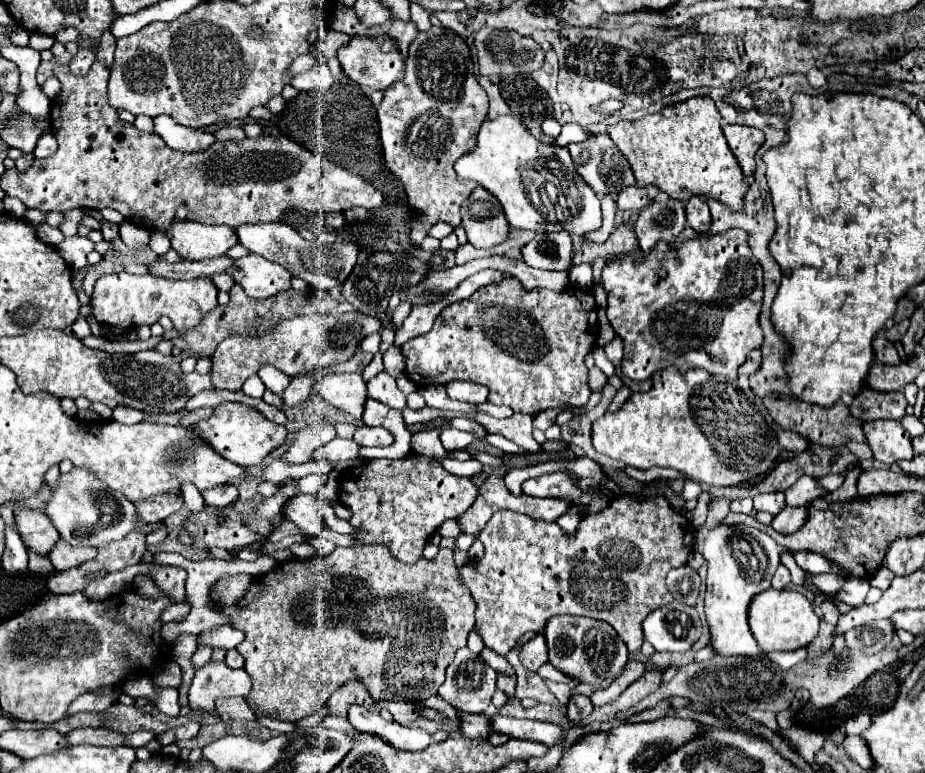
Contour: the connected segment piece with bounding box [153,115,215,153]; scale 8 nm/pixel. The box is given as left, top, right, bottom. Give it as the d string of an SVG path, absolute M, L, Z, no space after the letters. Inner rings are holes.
M161 115L161 117L153 117L153 129L155 133L173 149L179 151L199 151L199 149L207 149L209 145L213 145L215 137L203 129L189 129L185 125L179 125L177 121L173 121L169 115Z

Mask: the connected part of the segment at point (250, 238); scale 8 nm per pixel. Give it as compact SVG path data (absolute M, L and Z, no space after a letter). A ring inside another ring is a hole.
M281 223L241 225L235 229L235 233L239 237L239 243L247 251L263 255L265 259L283 265L293 277L301 277L321 291L337 289L355 267L355 261L363 249L361 245L355 245L355 241L337 241L333 245L319 243L319 241L305 241L293 227L281 225Z

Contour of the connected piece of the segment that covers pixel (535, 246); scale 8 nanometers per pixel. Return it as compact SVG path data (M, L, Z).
M567 231L537 233L523 249L523 261L535 269L563 271L571 265L573 245Z

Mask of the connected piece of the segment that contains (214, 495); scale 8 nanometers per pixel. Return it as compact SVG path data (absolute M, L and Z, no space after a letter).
M223 485L223 487L217 487L217 489L203 491L205 503L213 505L213 507L227 507L233 501L237 501L237 497L239 497L237 485Z

